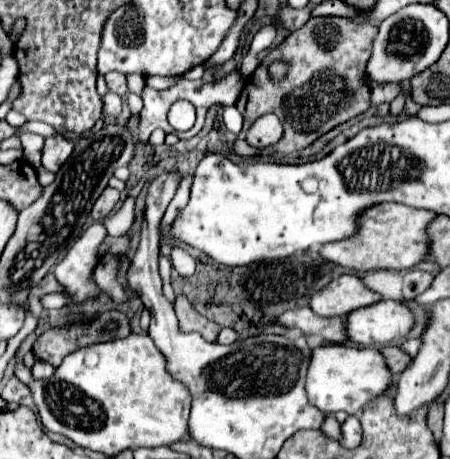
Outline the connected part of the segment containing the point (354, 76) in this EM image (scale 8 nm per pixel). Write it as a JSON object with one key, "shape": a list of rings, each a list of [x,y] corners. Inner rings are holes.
{"shape":[[[313,17],[301,29],[293,31],[281,45],[267,53],[241,91],[239,101],[245,101],[243,131],[233,143],[233,153],[239,157],[261,155],[259,149],[245,143],[245,131],[265,113],[279,115],[279,121],[283,123],[283,137],[269,147],[269,153],[283,155],[309,147],[333,127],[365,113],[371,107],[371,85],[365,67],[375,37],[377,27],[373,23],[355,23],[345,17]],[[273,61],[287,61],[287,73],[281,81],[273,81],[269,73]]]}

